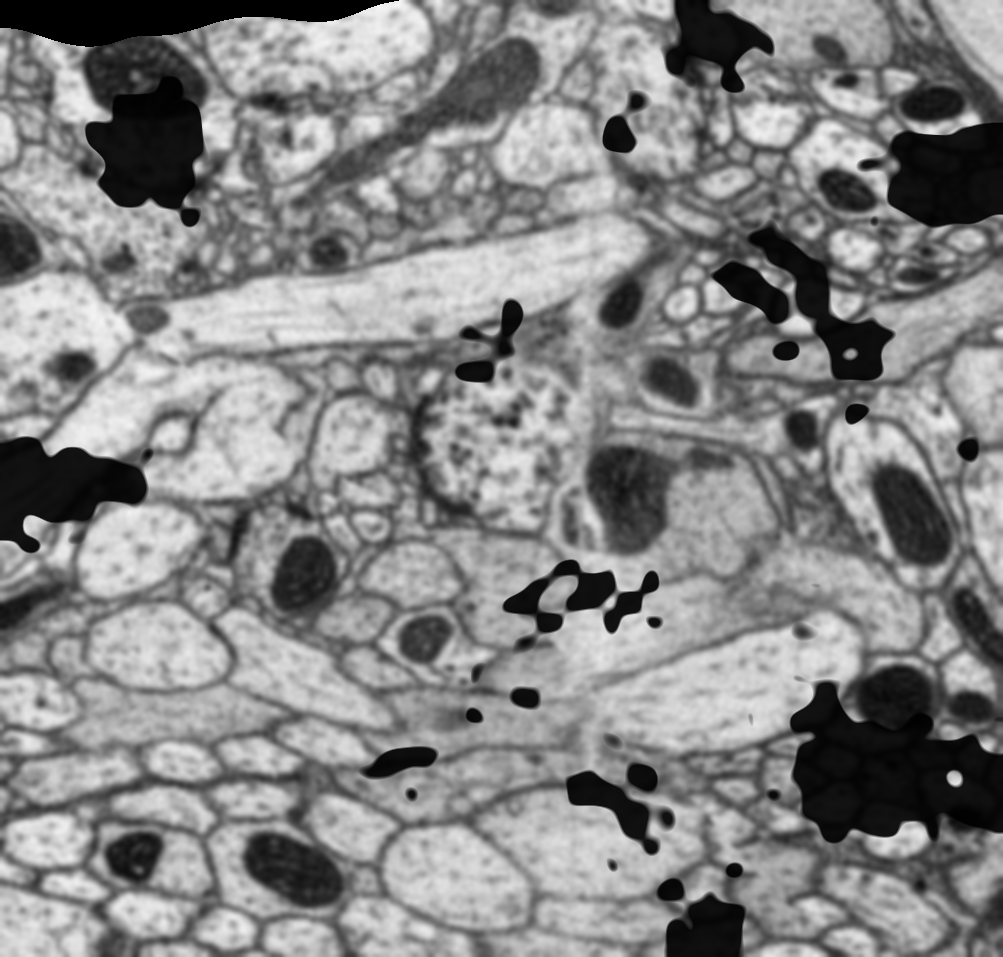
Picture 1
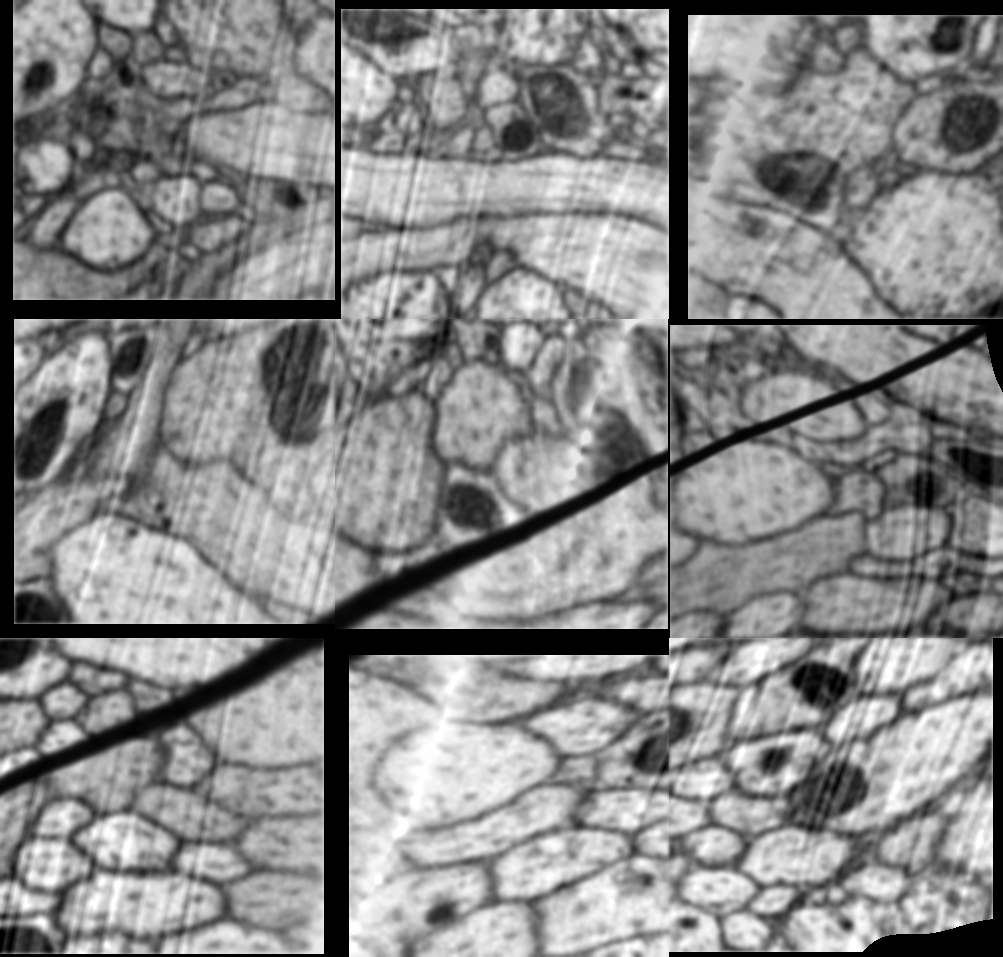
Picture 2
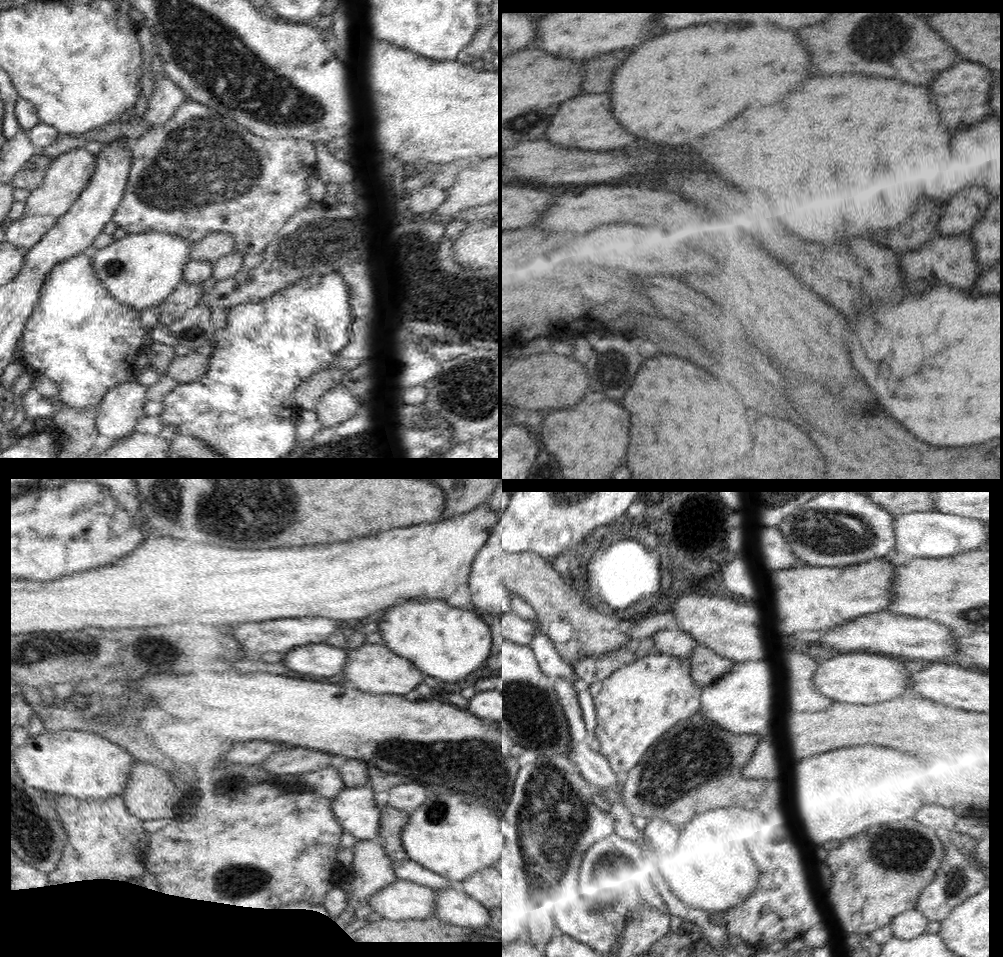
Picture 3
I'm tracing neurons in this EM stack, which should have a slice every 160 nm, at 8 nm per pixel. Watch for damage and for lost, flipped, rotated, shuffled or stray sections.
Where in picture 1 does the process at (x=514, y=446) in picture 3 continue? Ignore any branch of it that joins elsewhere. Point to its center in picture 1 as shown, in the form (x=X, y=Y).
(x=371, y=526)

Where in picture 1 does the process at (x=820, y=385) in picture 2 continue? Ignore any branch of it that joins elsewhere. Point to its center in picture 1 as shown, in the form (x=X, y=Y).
(x=126, y=548)

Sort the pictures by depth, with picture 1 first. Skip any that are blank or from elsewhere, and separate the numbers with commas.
1, 2, 3

